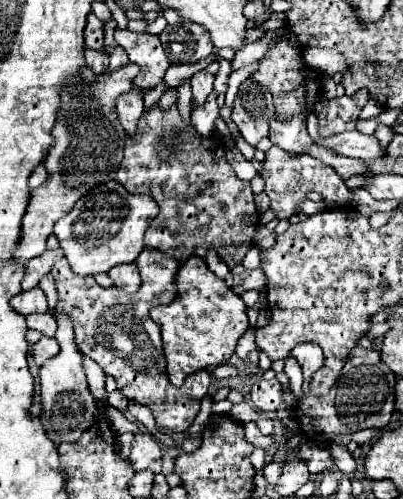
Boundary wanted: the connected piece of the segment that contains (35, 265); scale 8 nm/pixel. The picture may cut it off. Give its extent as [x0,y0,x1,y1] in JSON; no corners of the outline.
[22,249,64,291]

